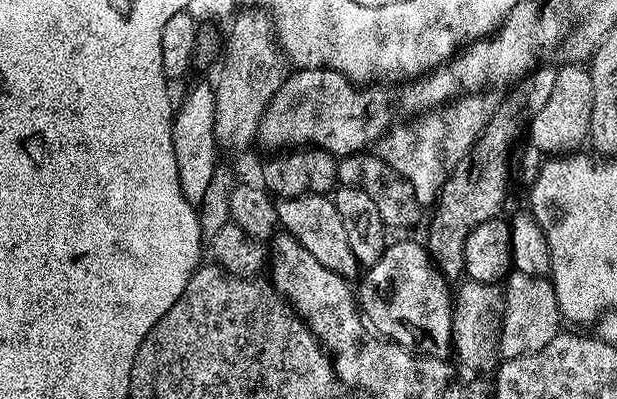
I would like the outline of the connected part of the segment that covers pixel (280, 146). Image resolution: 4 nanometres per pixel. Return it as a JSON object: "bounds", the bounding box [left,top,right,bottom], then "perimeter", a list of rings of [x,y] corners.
{"bounds":[256,68,394,158],"perimeter":[[[298,68],[290,71],[275,98],[271,98],[259,122],[256,143],[262,144],[269,154],[281,154],[286,150],[312,146],[327,150],[338,158],[354,156],[356,152],[364,152],[370,146],[376,145],[394,127],[393,96],[388,91],[392,92],[385,86],[358,86],[343,73],[330,68]]]}

